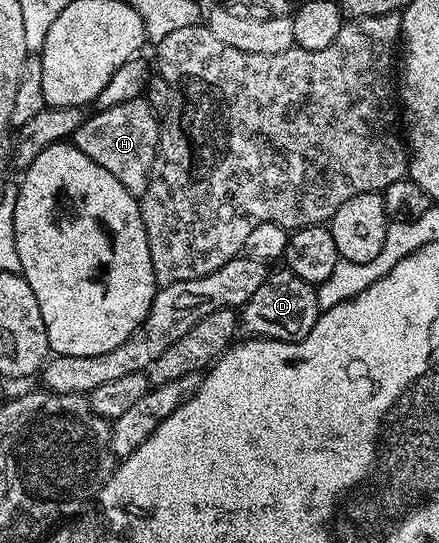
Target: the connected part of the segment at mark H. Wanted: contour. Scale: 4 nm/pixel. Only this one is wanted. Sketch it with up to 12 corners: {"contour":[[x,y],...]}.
{"contour":[[145,97],[87,117],[72,142],[135,196],[160,118]]}

